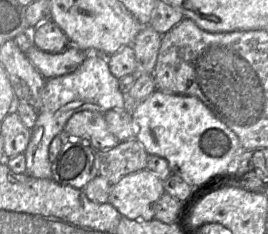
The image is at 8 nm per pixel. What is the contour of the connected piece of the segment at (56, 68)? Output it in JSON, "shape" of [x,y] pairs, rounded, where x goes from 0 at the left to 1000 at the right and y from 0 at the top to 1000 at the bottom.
{"shape":[[[119,192],[97,218],[97,239],[104,244],[104,252],[116,261],[116,269],[131,282],[131,291],[149,308],[149,316],[168,338],[187,338],[187,333],[201,333],[201,329],[216,329],[216,325],[231,325],[231,321],[246,321],[246,316],[276,308],[306,274],[306,265],[321,252],[321,244],[332,231],[366,231],[366,226],[321,222],[313,214],[287,205],[276,192],[254,197],[246,209],[239,209],[231,222],[220,222],[220,226],[179,226],[179,222],[149,214],[131,192]]]}

